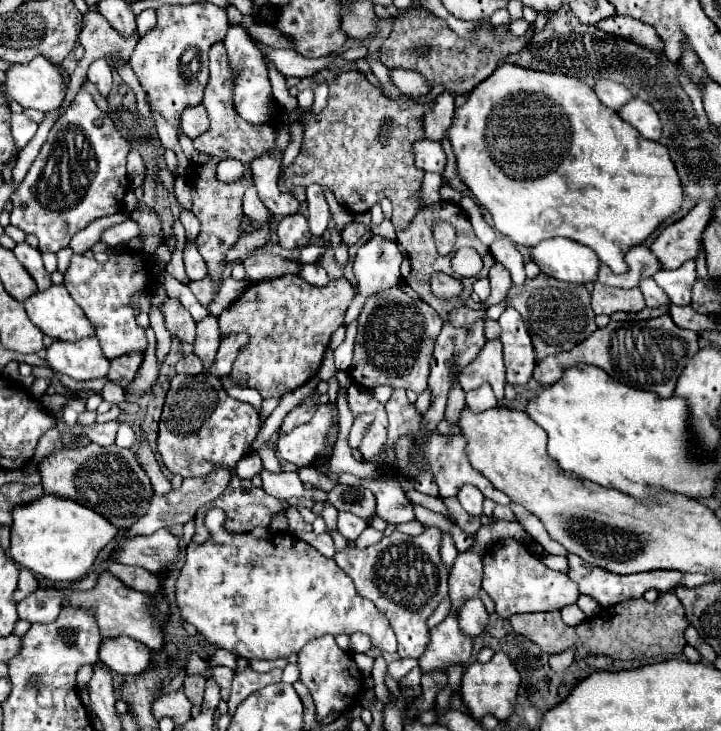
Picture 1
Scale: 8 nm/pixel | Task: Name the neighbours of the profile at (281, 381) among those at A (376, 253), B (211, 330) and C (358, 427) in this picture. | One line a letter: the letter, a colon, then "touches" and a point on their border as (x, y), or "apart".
A: touches (347, 308)
B: touches (218, 327)
C: apart

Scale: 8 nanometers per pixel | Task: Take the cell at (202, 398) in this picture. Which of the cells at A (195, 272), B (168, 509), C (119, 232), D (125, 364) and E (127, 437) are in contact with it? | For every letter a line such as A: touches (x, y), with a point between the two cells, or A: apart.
A: apart
B: touches (210, 471)
C: apart
D: apart
E: apart

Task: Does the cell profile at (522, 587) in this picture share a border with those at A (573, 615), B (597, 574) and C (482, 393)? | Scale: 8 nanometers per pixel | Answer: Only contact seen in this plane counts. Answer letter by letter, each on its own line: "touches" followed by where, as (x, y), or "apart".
A: touches (566, 605)
B: touches (574, 582)
C: apart

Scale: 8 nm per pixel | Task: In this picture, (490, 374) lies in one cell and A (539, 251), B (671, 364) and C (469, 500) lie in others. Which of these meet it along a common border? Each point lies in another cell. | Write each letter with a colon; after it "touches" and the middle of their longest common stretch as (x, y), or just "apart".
A: apart
B: apart
C: apart

